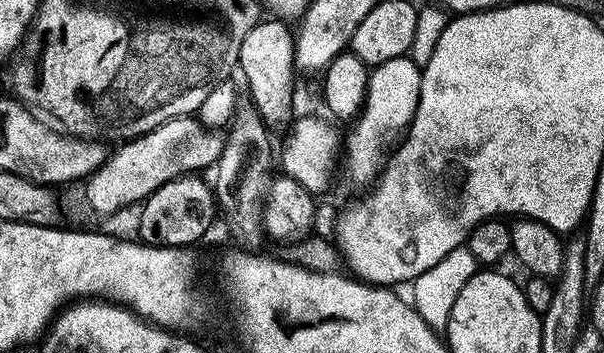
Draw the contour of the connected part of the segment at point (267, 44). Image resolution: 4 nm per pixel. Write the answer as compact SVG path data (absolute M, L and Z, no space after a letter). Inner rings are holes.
M262 19L257 26L247 32L243 38L240 72L245 72L245 81L253 92L252 104L261 115L262 121L288 122L294 116L293 113L293 42L295 33L288 29L286 22L281 19ZM293 113L293 114L292 114ZM290 116L290 117L289 117ZM289 117L289 118L288 118Z

